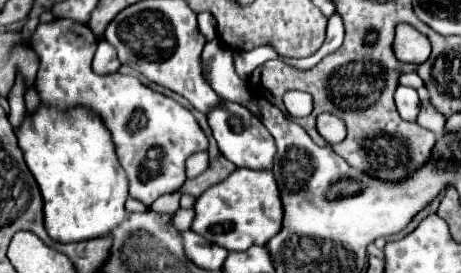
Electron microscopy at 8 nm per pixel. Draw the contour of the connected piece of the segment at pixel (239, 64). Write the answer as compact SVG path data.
M269 45L251 49L251 51L239 51L239 53L235 53L235 71L241 79L247 79L253 69L257 69L265 61L276 57L277 55L273 57L273 47L269 47Z

